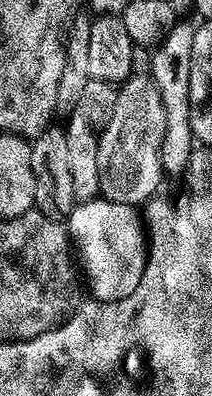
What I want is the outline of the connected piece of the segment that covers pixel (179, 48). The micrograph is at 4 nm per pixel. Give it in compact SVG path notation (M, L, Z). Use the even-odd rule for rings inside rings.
M175 22L157 47L153 48L149 76L153 79L164 103L164 139L162 141L162 170L167 176L185 176L190 150L196 146L190 132L190 98L188 97L188 69L192 55L192 37L195 24Z

